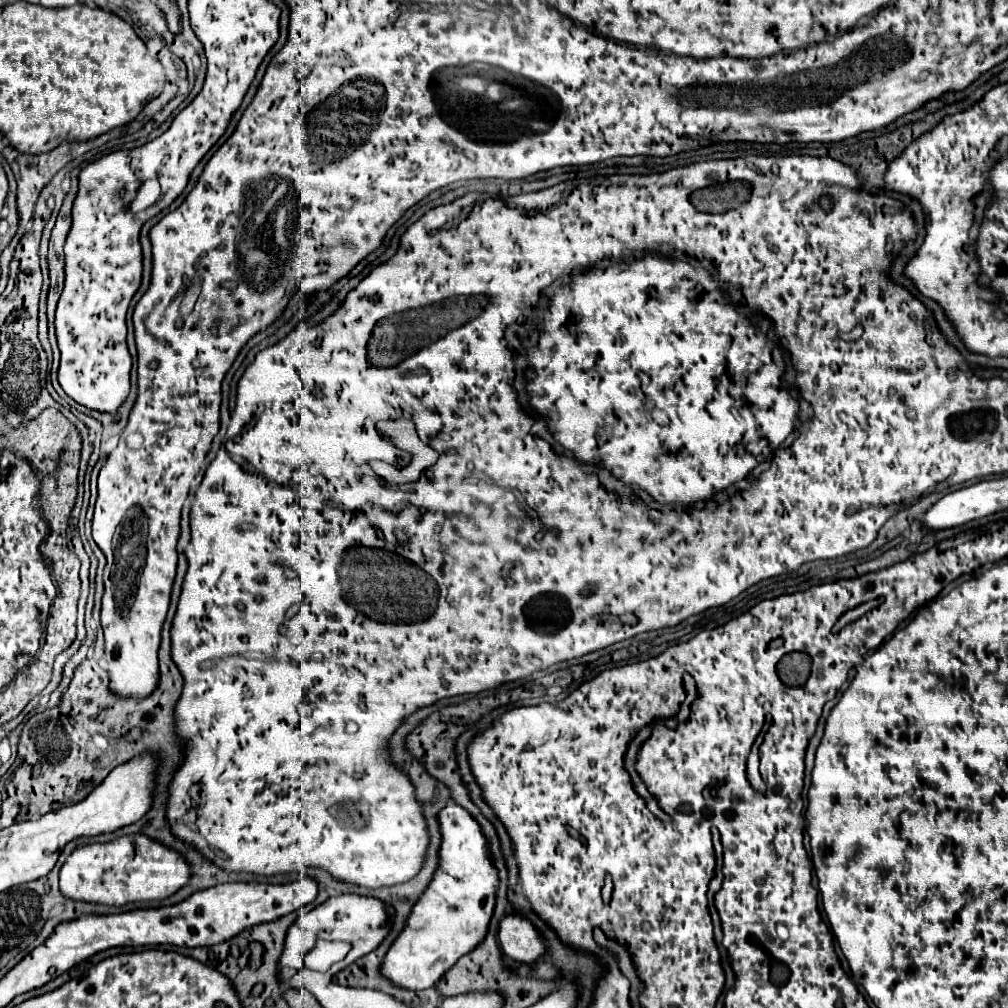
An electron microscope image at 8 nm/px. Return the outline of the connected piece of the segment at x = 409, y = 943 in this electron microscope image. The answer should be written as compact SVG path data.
M448 803L438 813L438 825L442 835L438 849L440 863L380 967L380 973L392 985L408 991L434 987L460 955L470 953L484 939L496 903L498 875L488 857L480 825L456 803Z

